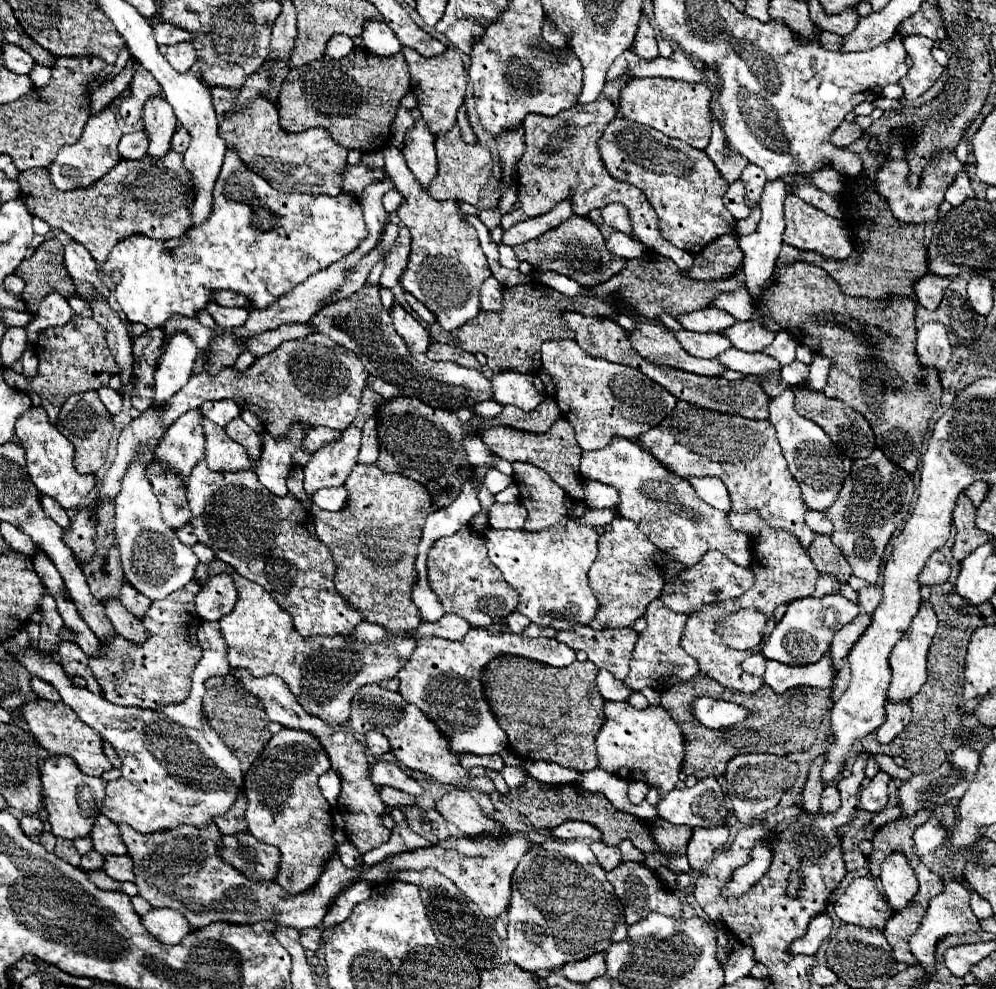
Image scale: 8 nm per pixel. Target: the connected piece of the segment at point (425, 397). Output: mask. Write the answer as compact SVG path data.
M365 284L349 298L321 308L309 324L313 326L313 332L321 332L343 348L355 352L371 376L395 384L405 396L417 398L433 408L455 412L459 408L473 408L483 400L491 400L493 392L489 374L475 368L463 368L455 362L433 362L425 354L411 354L395 332L393 320L379 300L379 288L373 284Z

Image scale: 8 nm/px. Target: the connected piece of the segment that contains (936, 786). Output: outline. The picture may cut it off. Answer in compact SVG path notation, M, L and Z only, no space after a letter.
M957 748L955 750L955 758L947 760L945 764L941 764L933 772L911 776L907 782L903 782L899 786L897 806L901 808L901 816L903 818L911 818L919 810L933 810L937 804L947 804L951 798L963 798L963 794L967 792L971 780L975 778L977 766L979 766L979 754L975 750Z

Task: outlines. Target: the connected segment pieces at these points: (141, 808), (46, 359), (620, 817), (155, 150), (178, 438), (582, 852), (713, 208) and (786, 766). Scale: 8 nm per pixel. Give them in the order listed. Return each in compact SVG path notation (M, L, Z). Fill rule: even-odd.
M203 622L199 626L199 644L203 646L203 656L193 670L191 696L181 704L169 704L167 708L157 710L115 706L87 688L71 688L71 678L63 668L55 660L39 660L39 656L31 656L31 646L15 654L31 676L53 684L59 690L61 700L75 710L87 726L95 728L111 742L121 758L121 778L107 784L107 798L101 812L113 822L129 824L141 834L173 830L183 824L199 828L207 826L217 814L231 808L235 794L243 790L239 760L201 714L201 698L205 694L203 682L231 670L219 622Z
M73 316L73 320L65 326L57 328L45 328L39 332L39 338L35 342L35 354L39 358L39 374L33 380L25 380L21 374L15 374L13 370L5 370L5 380L13 388L33 388L41 398L43 398L43 408L49 414L49 420L55 422L57 414L67 400L67 396L83 390L97 390L109 384L113 374L119 374L121 368L113 360L107 340L105 340L107 330L101 328L95 320L91 318L81 318ZM53 358L57 364L53 364Z
M529 774L525 776L525 782L519 788L511 788L507 794L501 796L501 800L523 814L535 828L557 828L559 824L567 820L583 820L593 826L597 826L603 832L603 842L617 846L621 840L633 842L635 848L639 848L643 854L657 854L659 848L655 840L651 840L651 834L647 830L647 824L633 818L633 814L625 814L615 810L615 806L599 792L587 792L579 788L577 784L563 784L563 786L543 786Z
M165 98L149 100L143 112L143 126L149 134L149 148L147 156L163 158L171 150L171 138L175 132L175 114Z
M189 410L175 424L171 424L155 454L163 462L163 468L181 474L187 482L191 468L205 456L201 410Z
M547 840L533 846L517 864L511 884L513 896L507 910L507 952L511 961L527 972L557 970L567 962L585 960L597 952L605 952L613 942L621 942L625 938L627 924L623 920L623 906L613 896L605 870L595 860L587 842Z
M619 116L603 132L599 150L611 176L635 184L647 196L659 216L661 236L673 246L689 254L699 254L719 236L737 232L737 220L721 202L729 182L703 150Z
M739 754L735 756L725 774L727 782L727 796L733 802L733 812L739 822L751 822L765 812L773 810L781 796L795 786L799 774L799 766L795 762L789 762L787 756L775 756L775 754Z

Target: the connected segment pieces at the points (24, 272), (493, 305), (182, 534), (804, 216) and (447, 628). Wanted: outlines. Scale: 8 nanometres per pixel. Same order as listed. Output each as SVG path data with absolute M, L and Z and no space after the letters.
M59 240L53 246L41 244L31 258L21 262L21 268L17 268L15 274L25 280L21 296L29 312L35 312L35 306L39 306L39 302L53 290L65 298L75 296L75 286L71 284L71 276L67 276L67 268L63 264L63 244Z
M491 276L481 288L481 310L499 312L503 308L503 286Z
M185 524L181 528L177 528L177 538L185 544L185 546L193 546L197 542L195 534L193 534L193 526L191 524Z
M789 194L785 198L783 242L793 246L793 248L811 250L811 252L817 252L825 258L835 258L835 260L845 260L853 252L853 238L851 238L851 230L847 228L847 222L837 220L833 216L827 216L825 212L821 212L815 206L803 202L795 194Z
M443 616L441 620L429 624L429 622L421 622L415 630L411 630L409 634L413 638L427 638L427 636L437 636L437 638L445 638L445 640L463 640L463 636L471 630L471 626L459 618L459 616Z

